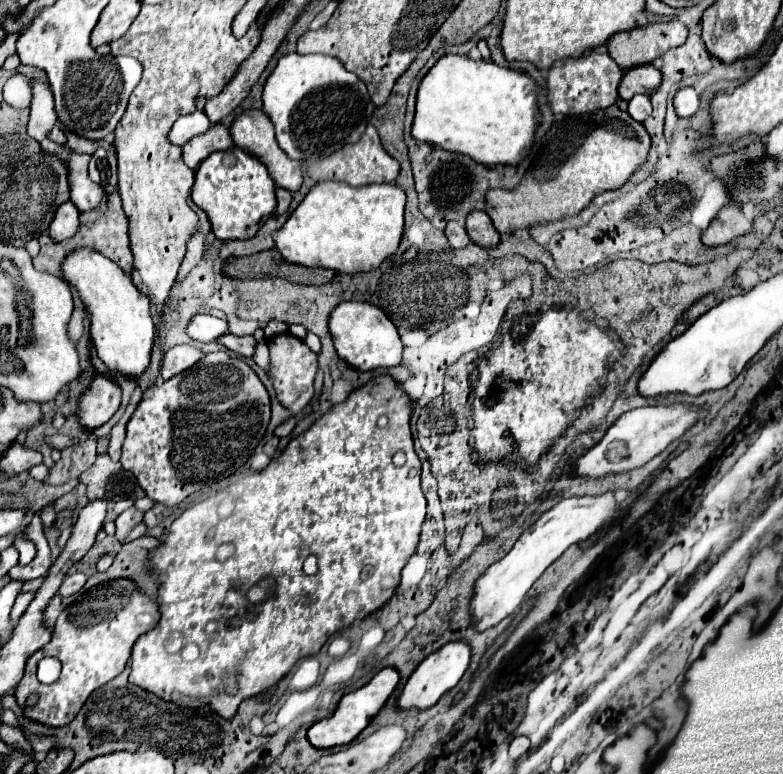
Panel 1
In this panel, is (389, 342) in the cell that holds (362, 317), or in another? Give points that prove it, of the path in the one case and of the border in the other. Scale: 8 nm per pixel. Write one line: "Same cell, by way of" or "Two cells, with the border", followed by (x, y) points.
Same cell, by way of (378, 340)

